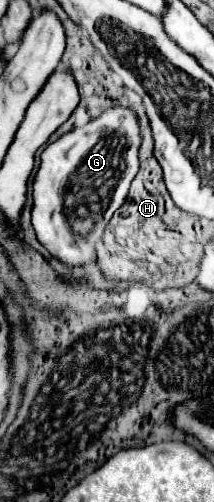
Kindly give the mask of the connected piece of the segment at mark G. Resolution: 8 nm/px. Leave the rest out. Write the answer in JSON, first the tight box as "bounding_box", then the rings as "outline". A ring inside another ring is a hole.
{"bounding_box":[33,107,141,263],"outline":[[[109,107],[105,109],[97,119],[91,119],[89,123],[85,123],[83,127],[77,127],[65,135],[61,135],[55,143],[49,143],[45,147],[45,151],[41,153],[41,167],[33,179],[33,227],[37,233],[37,239],[41,241],[41,245],[59,261],[63,263],[87,263],[95,257],[95,241],[101,239],[103,229],[97,231],[97,227],[93,223],[101,221],[107,223],[111,219],[111,211],[109,211],[109,195],[107,193],[117,193],[117,197],[127,197],[131,181],[135,179],[137,171],[139,171],[139,147],[141,147],[141,127],[139,127],[139,117],[133,109],[129,107]],[[51,193],[69,193],[65,195],[65,199],[59,205],[51,205]],[[101,193],[101,211],[97,209],[97,201],[87,199],[89,195],[97,195]]]}

